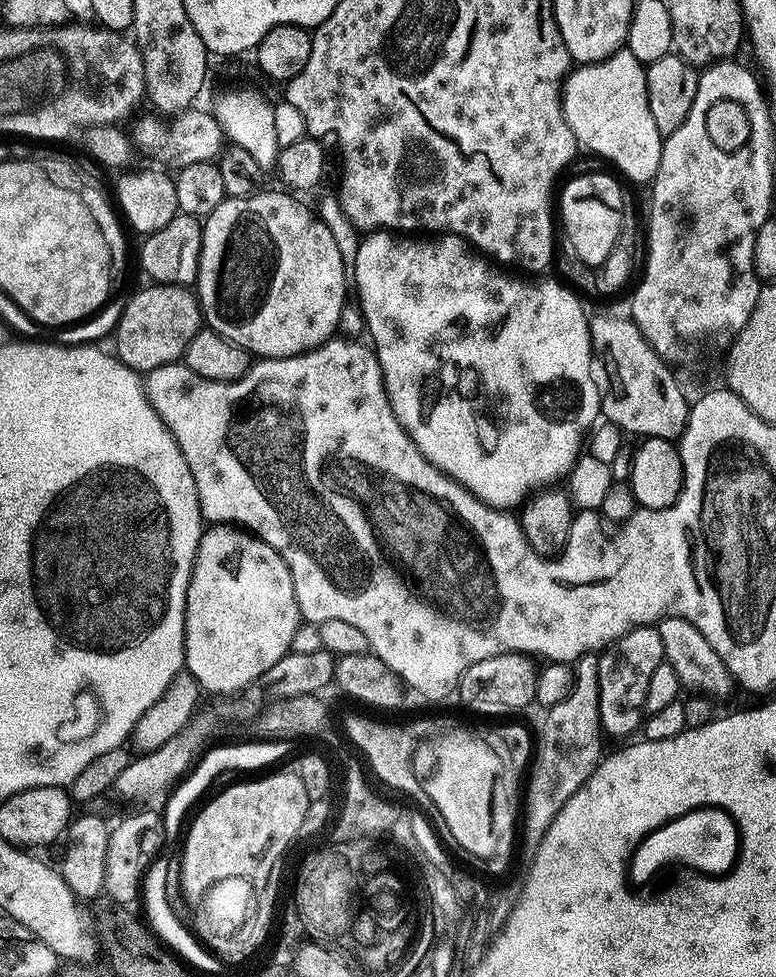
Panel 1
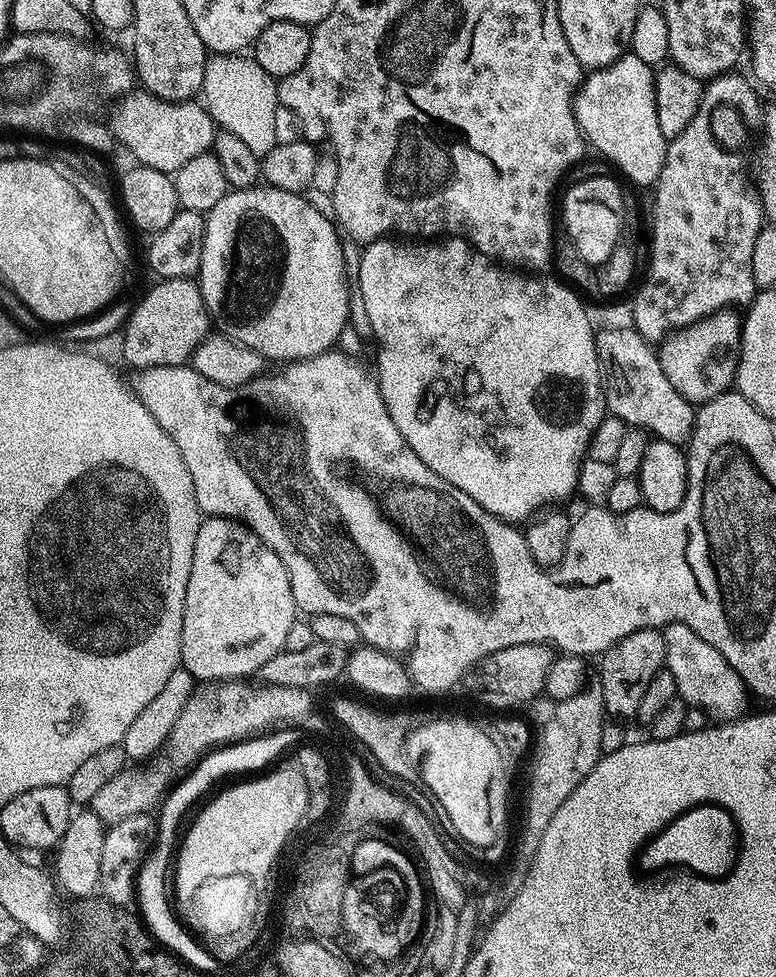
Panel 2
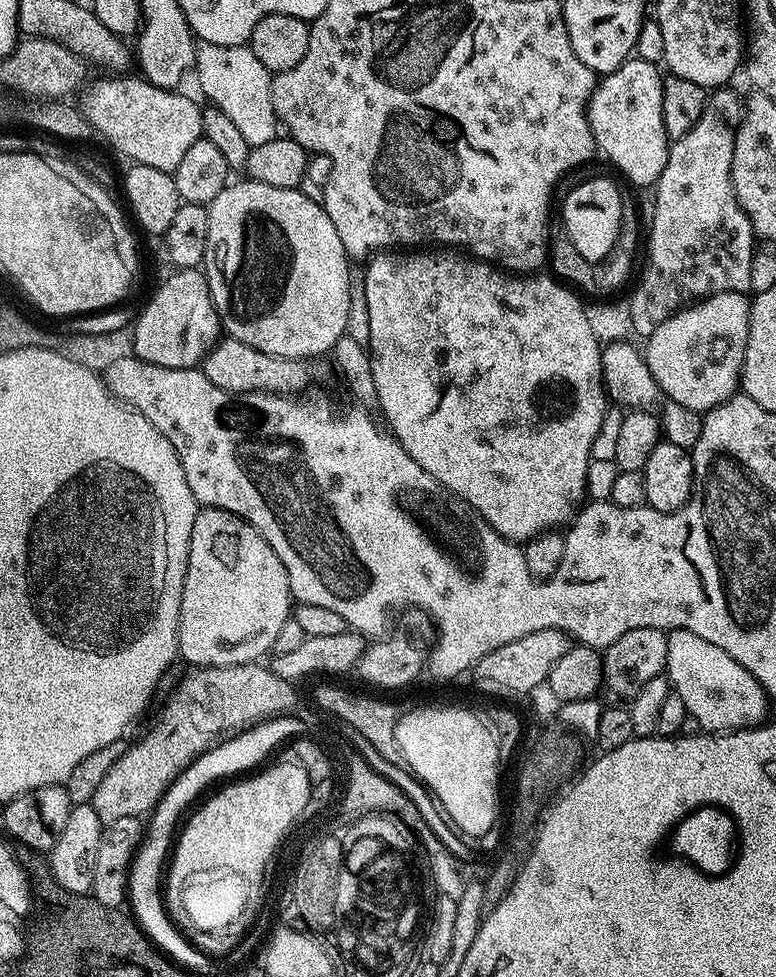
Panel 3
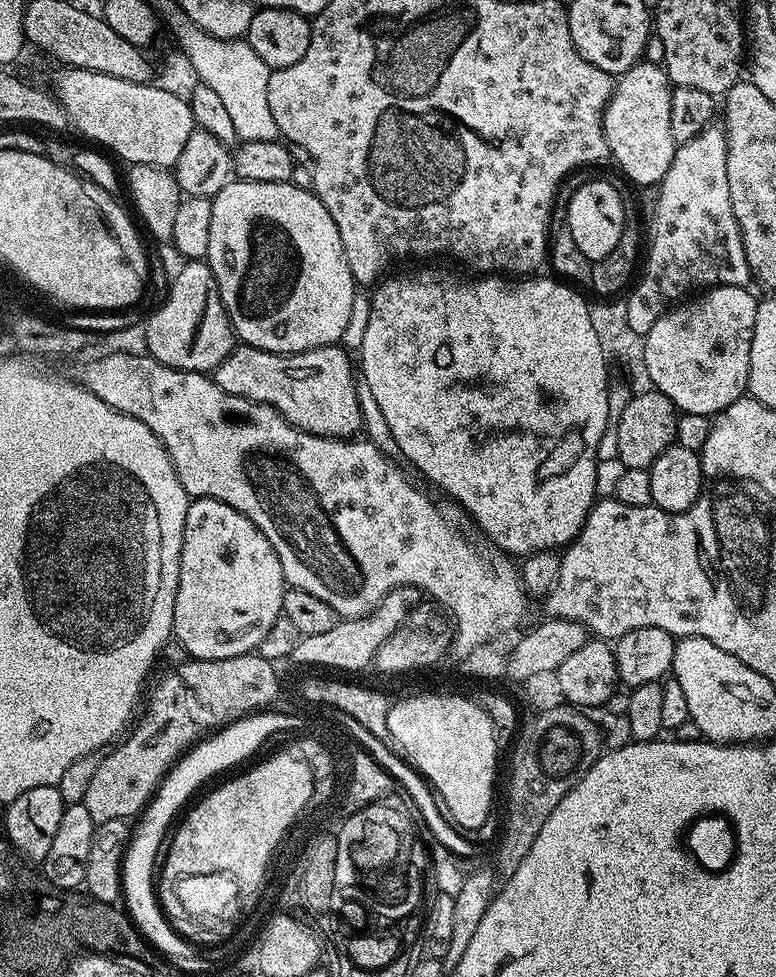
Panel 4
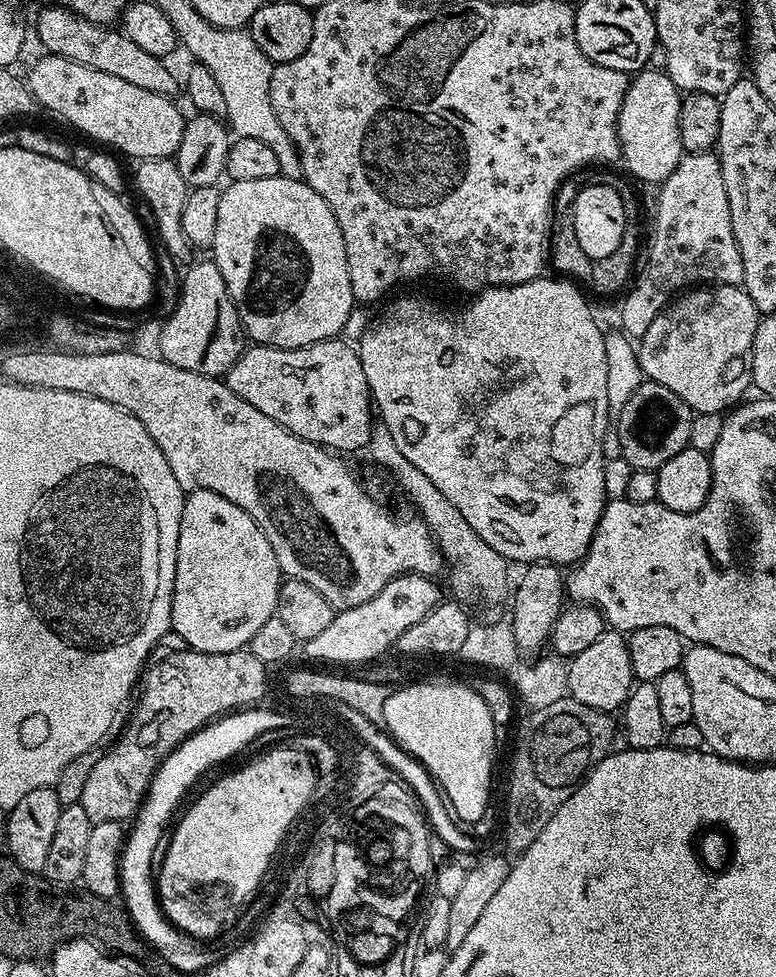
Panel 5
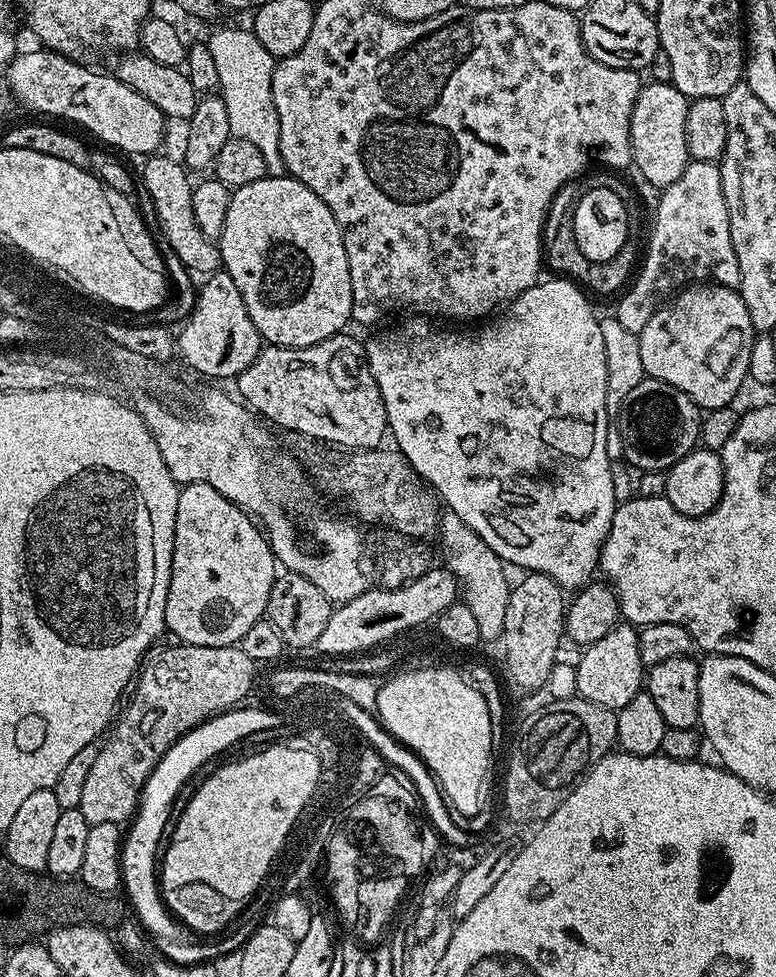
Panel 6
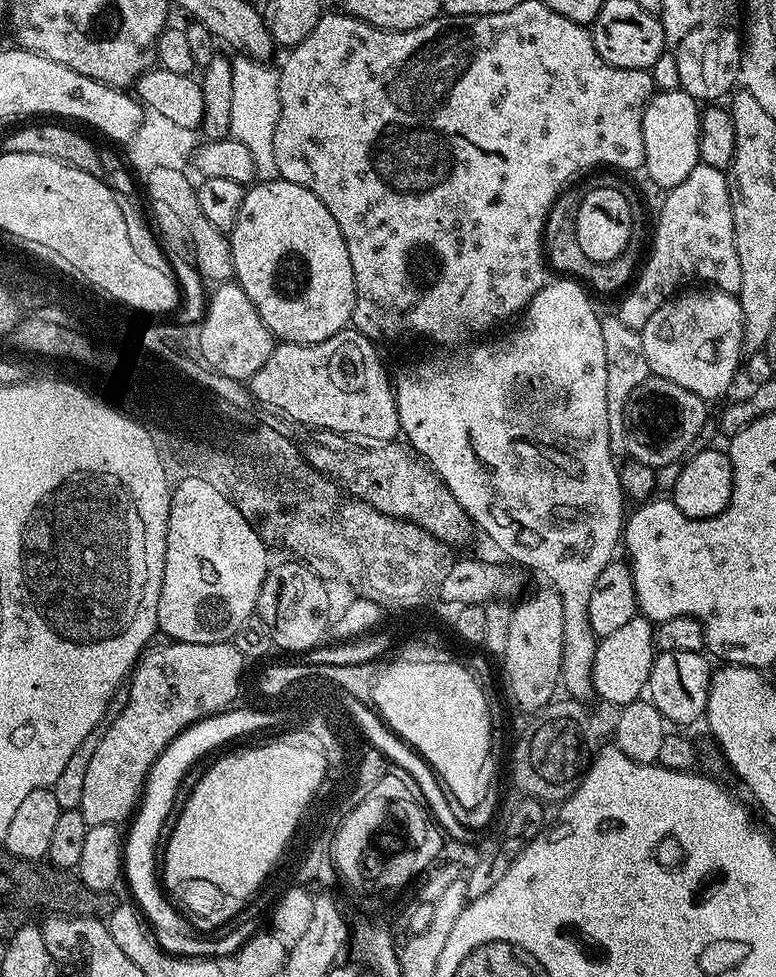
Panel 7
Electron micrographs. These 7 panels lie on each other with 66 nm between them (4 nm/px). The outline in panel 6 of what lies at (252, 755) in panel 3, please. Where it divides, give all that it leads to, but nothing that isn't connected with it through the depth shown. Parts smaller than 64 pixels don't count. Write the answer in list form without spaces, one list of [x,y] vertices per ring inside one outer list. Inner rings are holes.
[[[237,706],[218,716],[213,716],[211,720],[204,721],[182,738],[178,738],[178,742],[174,742],[174,746],[170,746],[170,750],[166,750],[166,754],[162,754],[162,758],[154,766],[154,770],[140,794],[136,815],[130,824],[132,829],[129,832],[127,829],[122,840],[122,888],[123,891],[128,891],[128,896],[132,899],[132,908],[136,911],[135,919],[143,924],[145,929],[156,928],[156,932],[160,932],[160,936],[168,936],[168,940],[172,940],[172,921],[175,917],[168,911],[158,887],[157,860],[162,848],[162,841],[166,836],[166,829],[173,819],[172,803],[175,802],[176,795],[183,790],[184,783],[207,760],[214,759],[219,752],[234,747],[239,740],[244,740],[247,736],[254,735],[255,732],[267,733],[269,728],[276,726],[276,722],[274,713],[271,716],[260,716],[256,713],[252,717],[245,712],[242,706]]]

